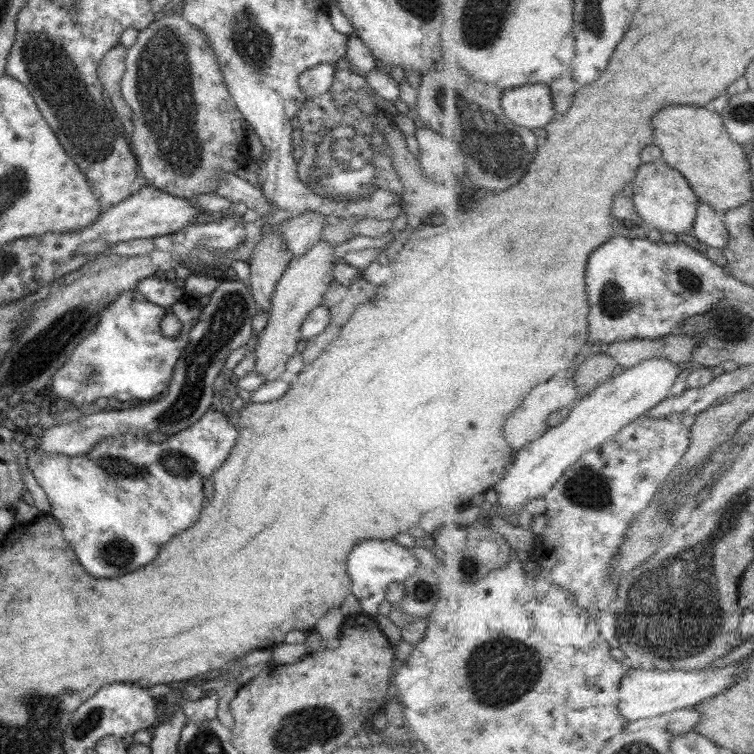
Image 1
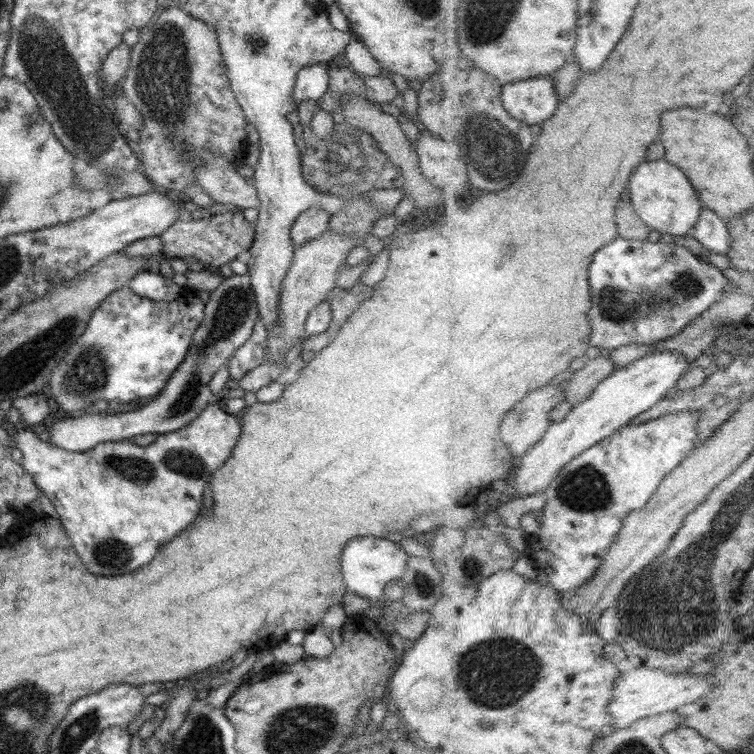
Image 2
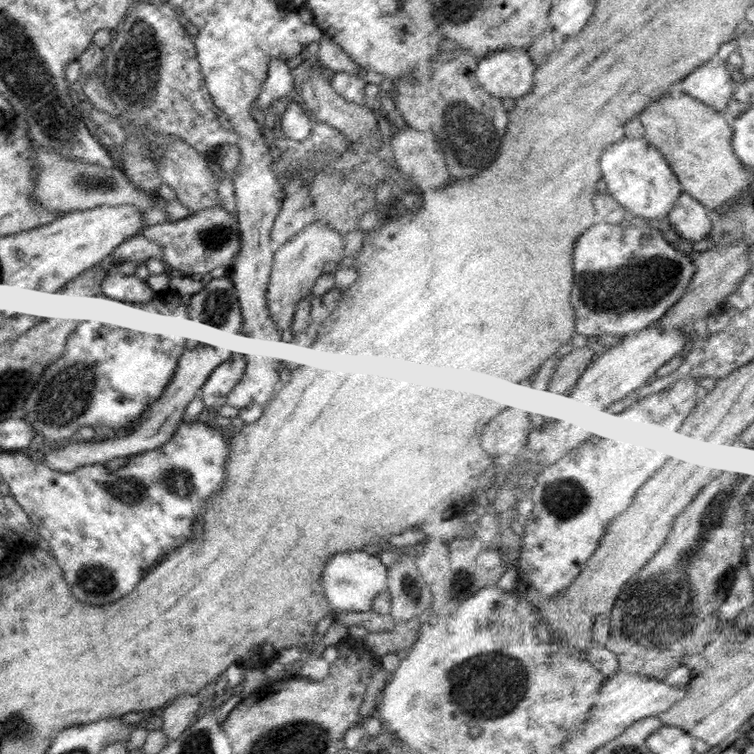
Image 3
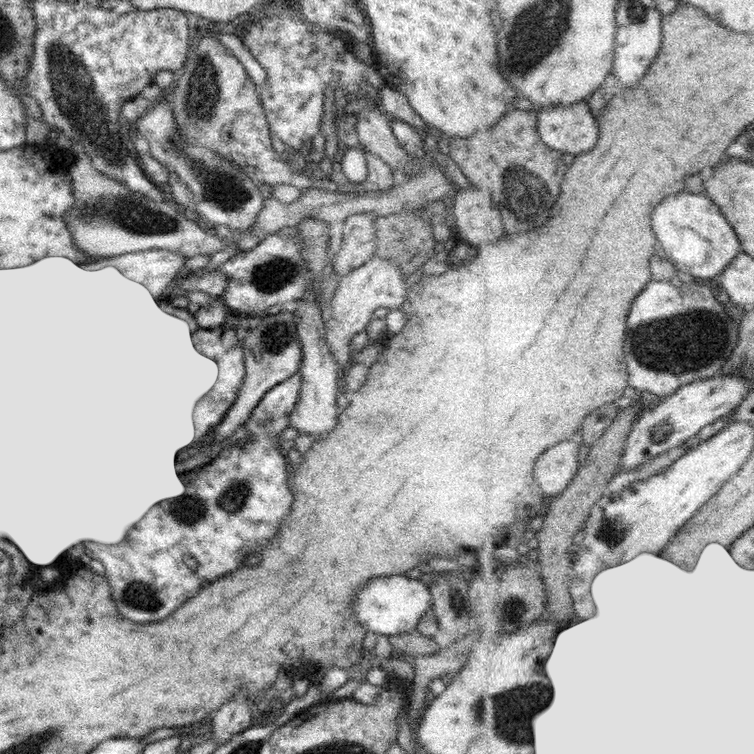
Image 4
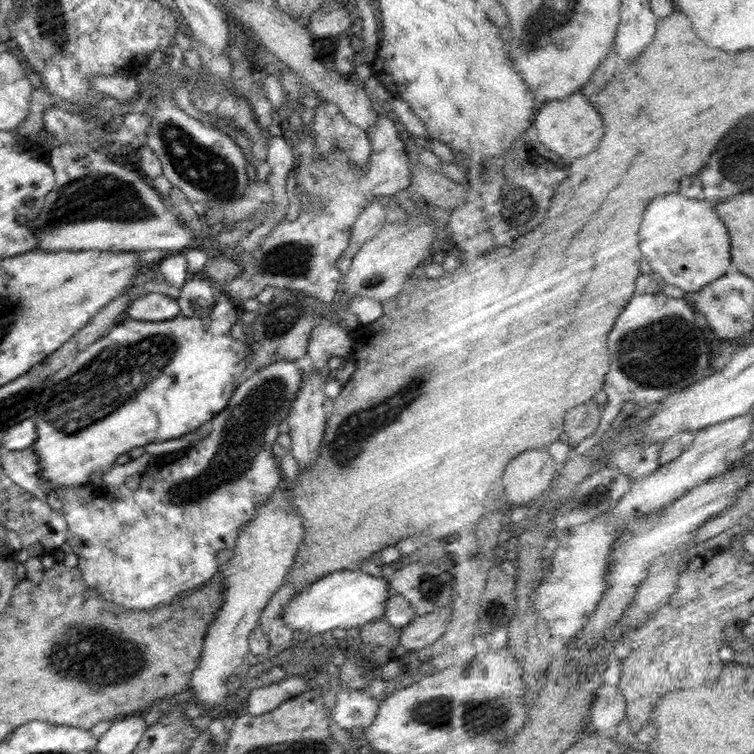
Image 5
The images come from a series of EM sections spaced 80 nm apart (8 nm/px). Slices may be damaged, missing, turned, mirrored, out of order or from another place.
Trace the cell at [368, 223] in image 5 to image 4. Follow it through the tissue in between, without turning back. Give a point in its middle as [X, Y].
[357, 246]

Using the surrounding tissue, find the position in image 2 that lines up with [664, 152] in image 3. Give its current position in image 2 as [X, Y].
[688, 171]

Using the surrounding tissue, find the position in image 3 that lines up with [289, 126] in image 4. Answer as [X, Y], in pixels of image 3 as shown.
[229, 85]

